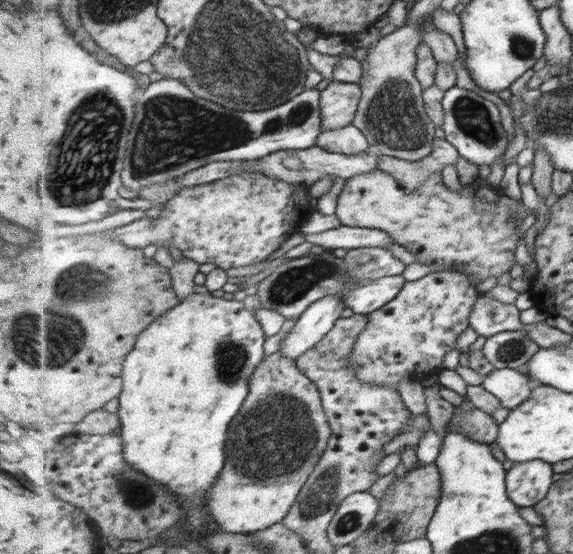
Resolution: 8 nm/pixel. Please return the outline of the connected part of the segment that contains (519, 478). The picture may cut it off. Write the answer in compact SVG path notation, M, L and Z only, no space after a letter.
M544 459L516 462L508 471L511 499L520 507L533 507L549 495L555 479L555 466Z

